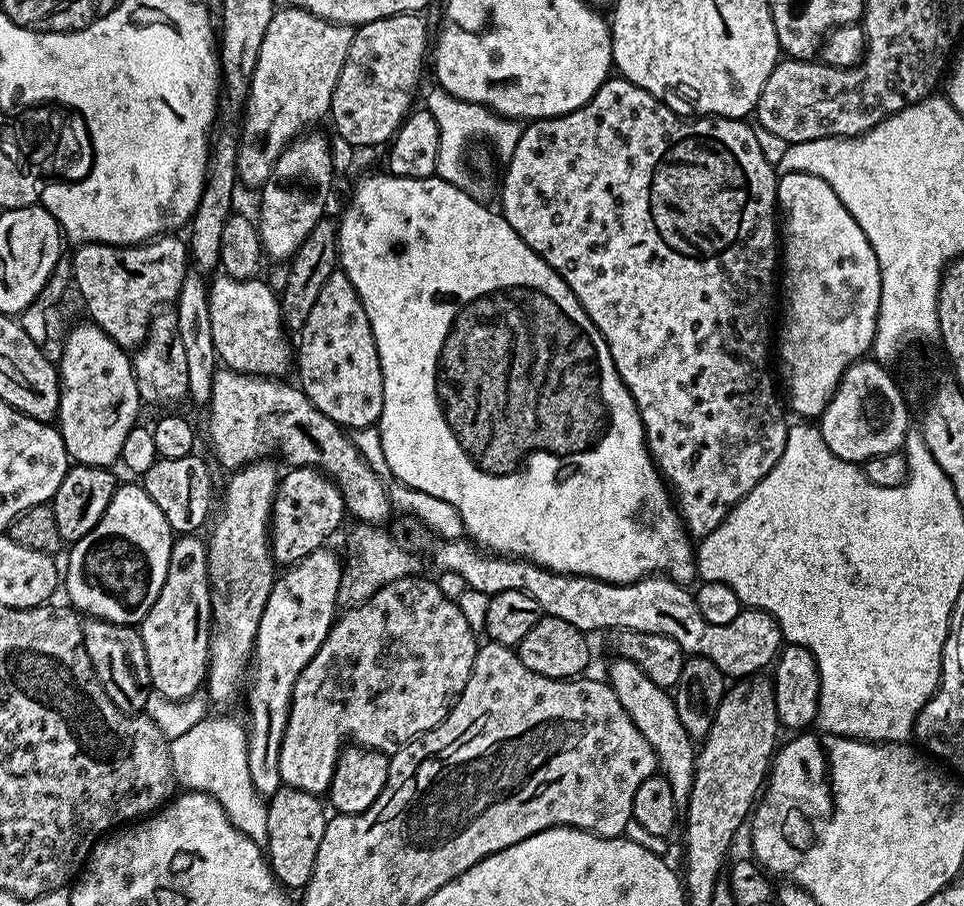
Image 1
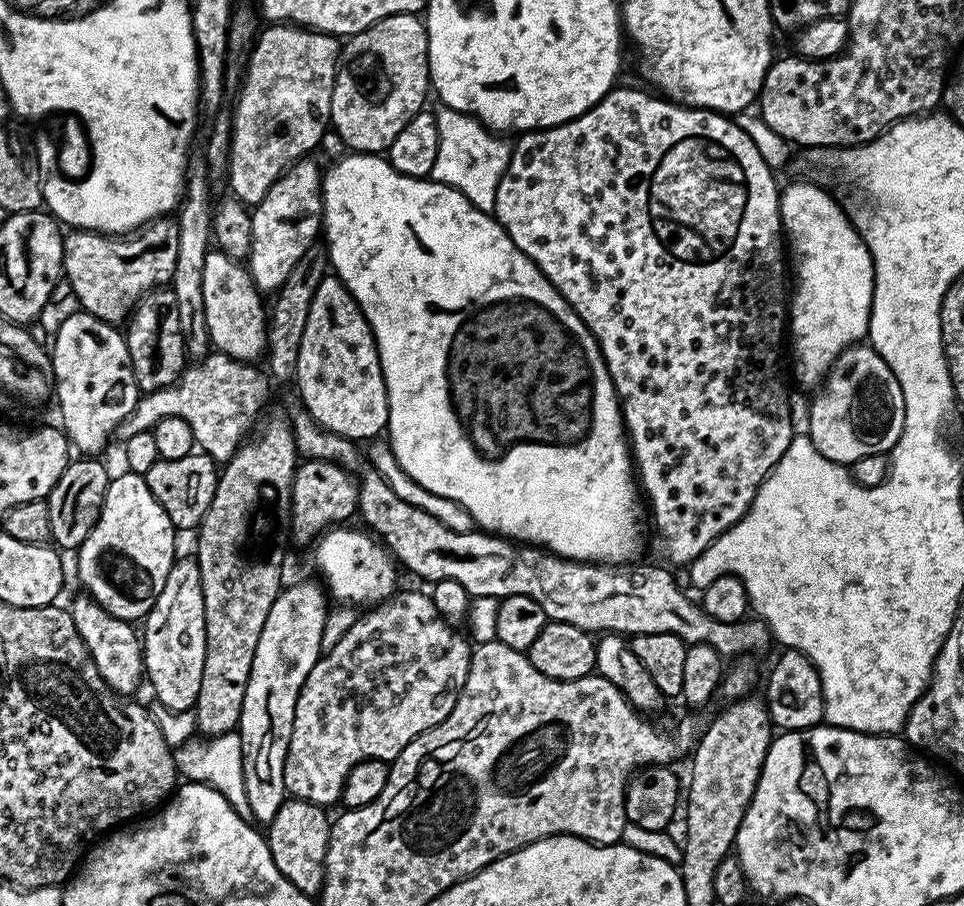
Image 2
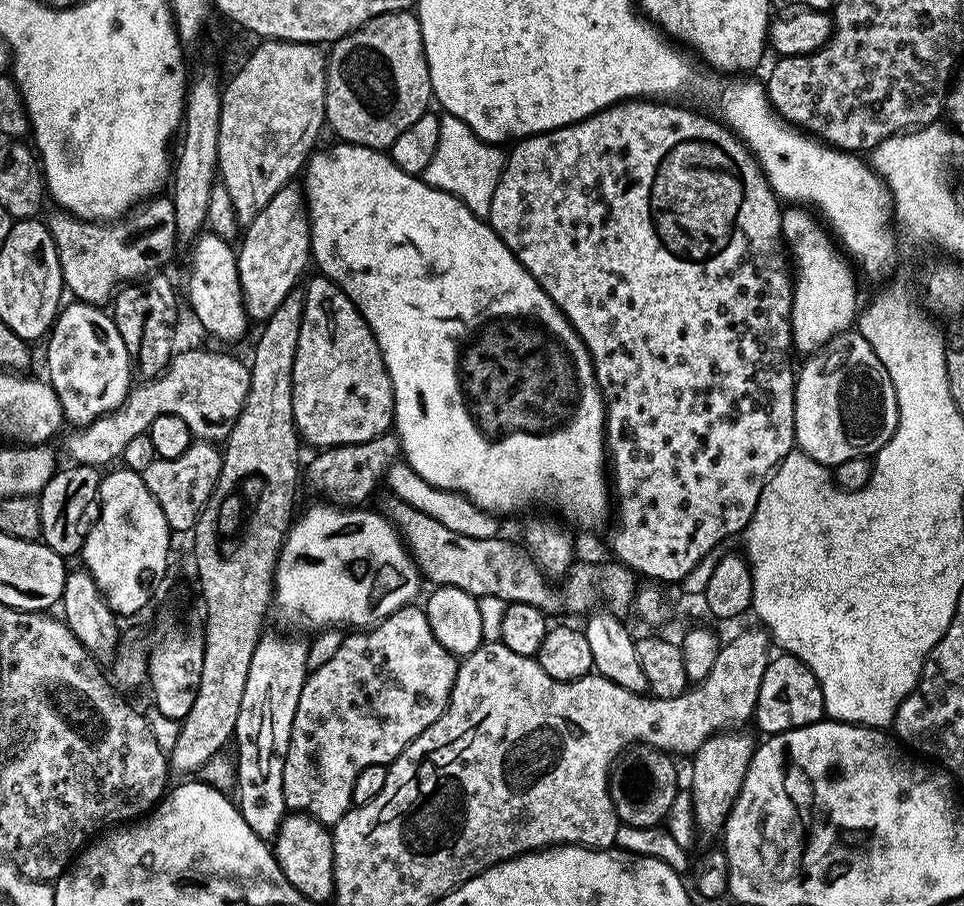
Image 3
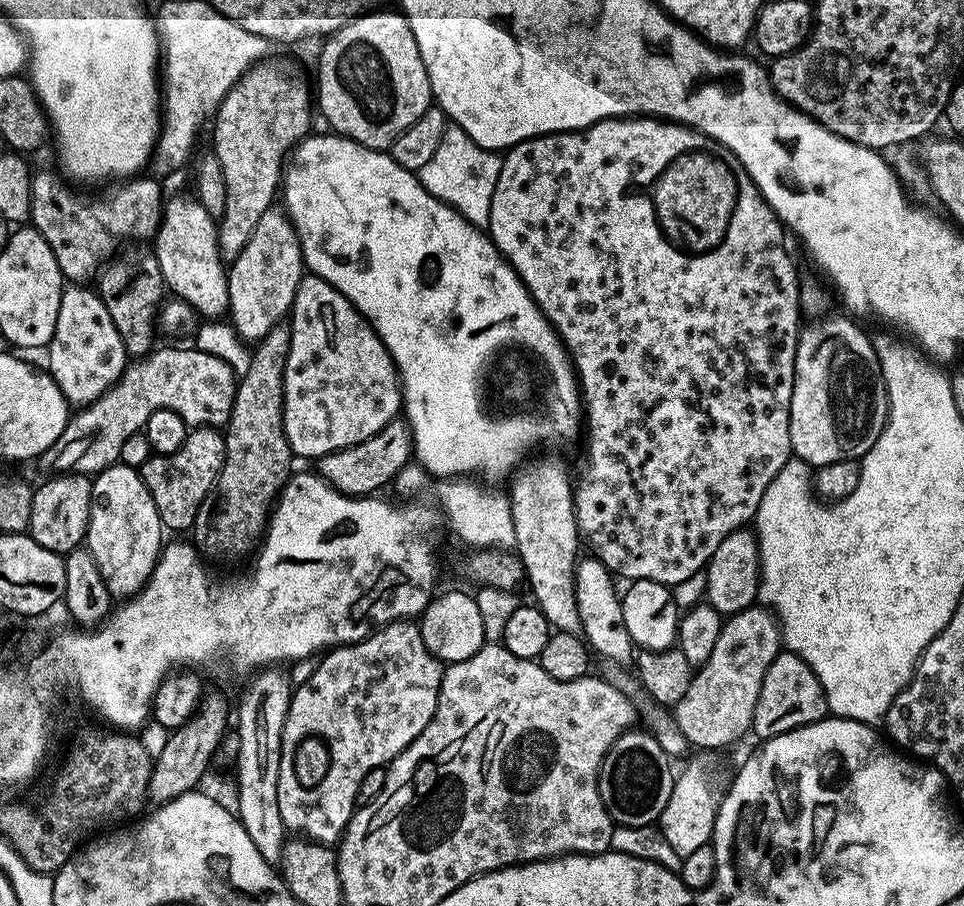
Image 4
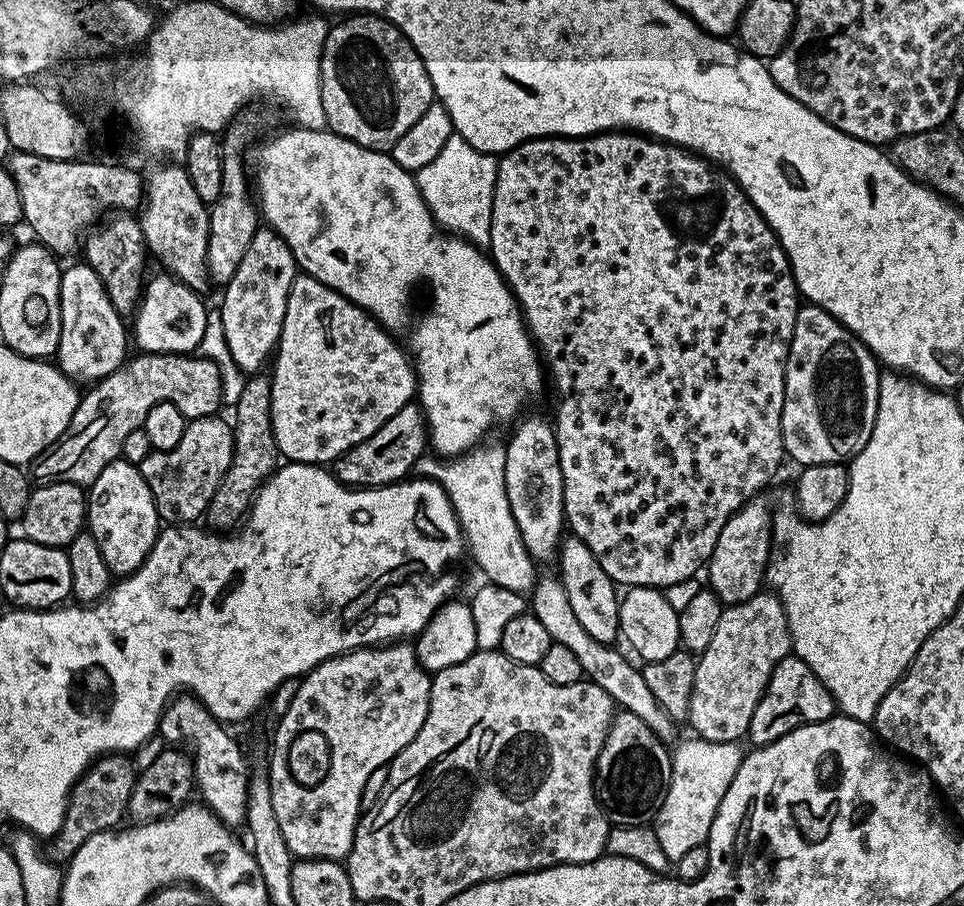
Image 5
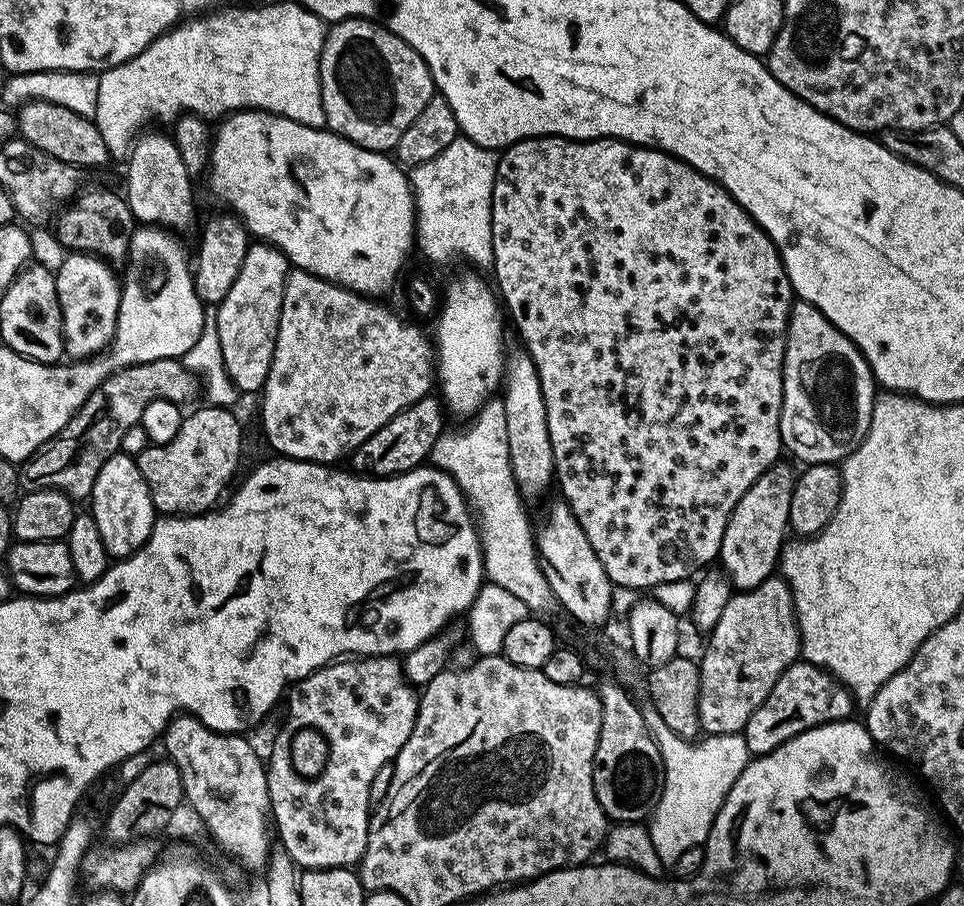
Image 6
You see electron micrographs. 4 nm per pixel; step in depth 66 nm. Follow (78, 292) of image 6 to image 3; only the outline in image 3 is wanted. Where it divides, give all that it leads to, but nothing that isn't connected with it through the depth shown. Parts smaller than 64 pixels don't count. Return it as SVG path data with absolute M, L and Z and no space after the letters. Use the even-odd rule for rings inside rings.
M71 303L61 307L56 323L46 337L46 380L58 394L65 421L72 426L83 426L116 411L134 387L134 371L111 315L95 304Z

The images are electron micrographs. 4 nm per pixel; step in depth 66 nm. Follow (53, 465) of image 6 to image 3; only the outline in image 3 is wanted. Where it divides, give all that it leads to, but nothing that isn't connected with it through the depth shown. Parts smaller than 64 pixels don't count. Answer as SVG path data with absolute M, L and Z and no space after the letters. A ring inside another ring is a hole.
M192 348L189 352L177 351L168 363L168 367L160 376L152 380L137 383L128 397L116 407L115 412L108 412L93 424L86 424L72 430L68 436L68 456L72 464L91 464L105 466L111 460L119 461L124 455L127 444L138 434L147 432L149 426L162 414L174 414L190 426L193 437L204 442L223 442L228 439L230 430L246 402L246 394L250 386L249 365L244 364L236 356L227 356L224 352L203 352L200 348Z

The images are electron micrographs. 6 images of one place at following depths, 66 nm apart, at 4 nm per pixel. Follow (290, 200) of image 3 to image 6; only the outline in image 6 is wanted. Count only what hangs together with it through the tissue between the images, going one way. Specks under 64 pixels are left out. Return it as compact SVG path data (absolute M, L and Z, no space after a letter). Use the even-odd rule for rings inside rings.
M249 243L242 270L230 286L230 294L216 308L218 342L222 344L222 362L237 393L259 393L270 374L274 346L278 338L278 322L282 314L282 294L290 271L287 260L272 244Z

